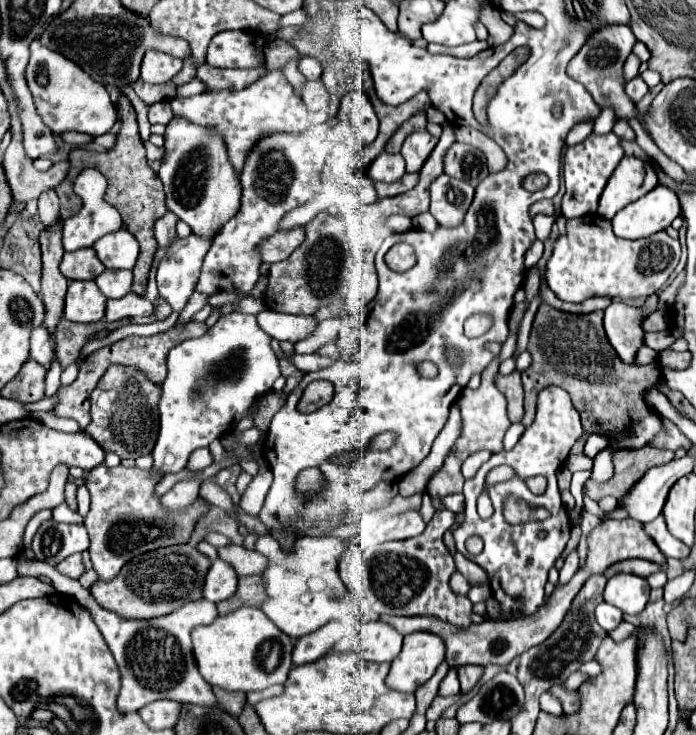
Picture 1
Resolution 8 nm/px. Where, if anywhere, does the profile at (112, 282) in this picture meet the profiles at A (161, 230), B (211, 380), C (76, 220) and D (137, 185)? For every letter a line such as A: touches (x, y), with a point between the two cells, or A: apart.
A: apart
B: apart
C: apart
D: touches (132, 279)

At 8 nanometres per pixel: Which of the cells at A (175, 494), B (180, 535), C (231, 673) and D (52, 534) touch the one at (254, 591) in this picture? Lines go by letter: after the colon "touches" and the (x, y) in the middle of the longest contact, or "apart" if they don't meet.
A: apart
B: apart
C: touches (238, 608)
D: apart

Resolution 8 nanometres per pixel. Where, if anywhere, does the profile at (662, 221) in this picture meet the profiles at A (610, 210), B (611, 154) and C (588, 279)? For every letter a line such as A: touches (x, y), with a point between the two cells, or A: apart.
A: touches (634, 200)
B: apart
C: touches (631, 239)

